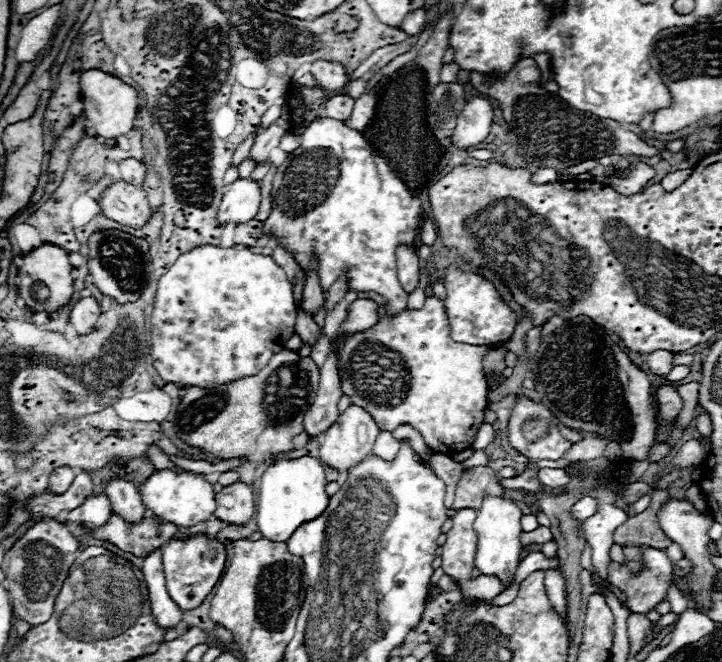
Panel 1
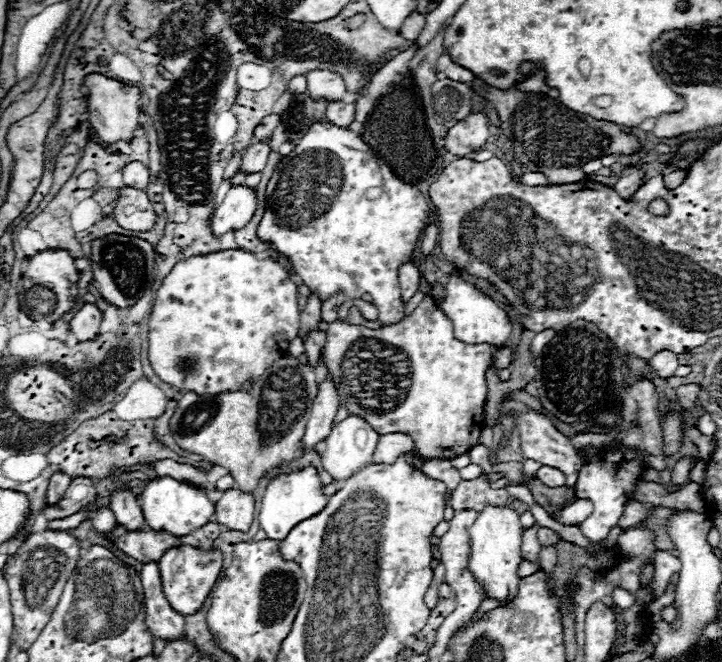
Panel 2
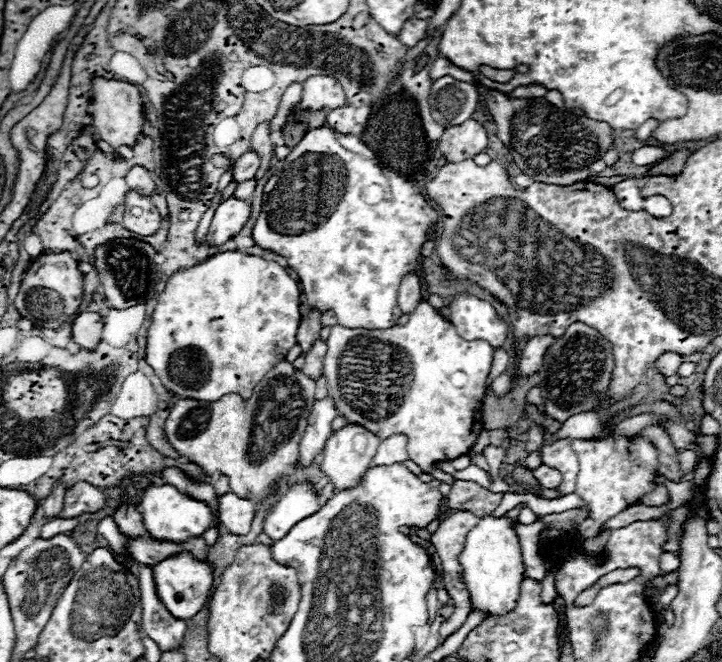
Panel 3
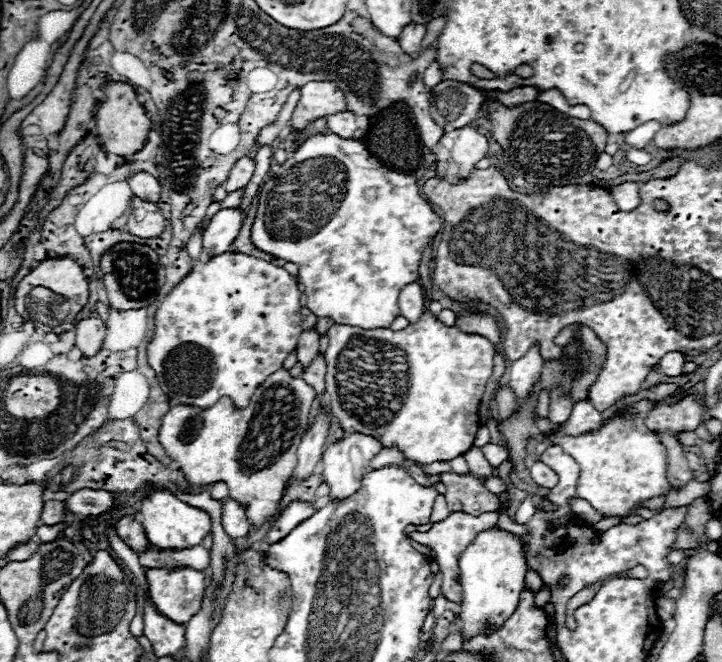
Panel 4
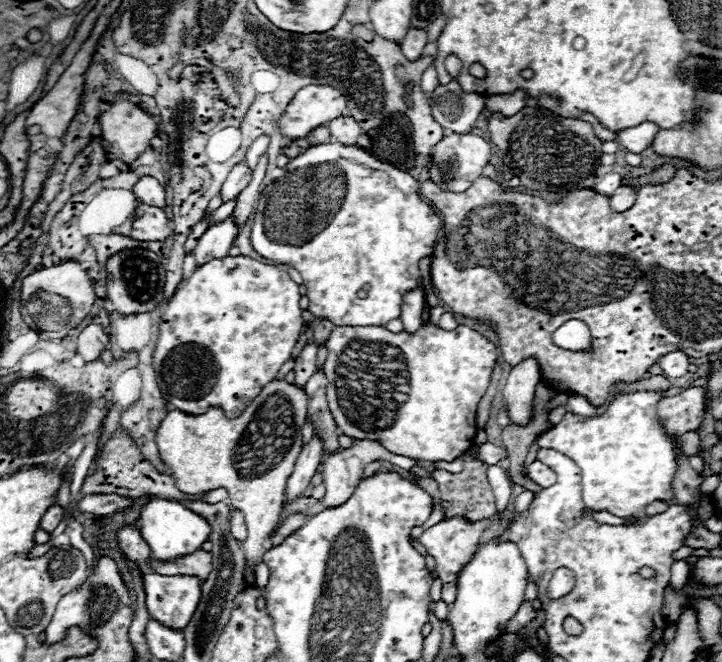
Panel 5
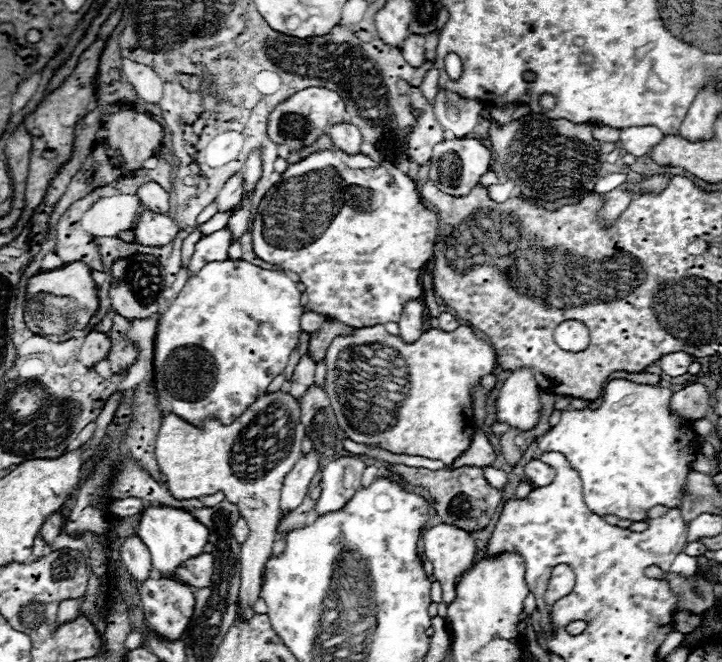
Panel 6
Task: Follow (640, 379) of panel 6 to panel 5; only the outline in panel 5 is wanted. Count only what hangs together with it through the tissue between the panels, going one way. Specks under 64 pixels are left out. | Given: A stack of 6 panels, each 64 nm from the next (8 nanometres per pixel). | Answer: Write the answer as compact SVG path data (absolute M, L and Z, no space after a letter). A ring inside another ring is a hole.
M652 376L652 378L642 378L640 382L624 383L620 382L617 387L624 392L631 391L652 391L666 392L672 384L664 376Z

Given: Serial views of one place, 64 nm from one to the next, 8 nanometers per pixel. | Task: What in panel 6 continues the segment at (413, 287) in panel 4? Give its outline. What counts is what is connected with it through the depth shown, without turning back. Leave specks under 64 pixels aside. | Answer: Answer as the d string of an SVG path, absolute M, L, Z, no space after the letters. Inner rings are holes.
M410 300L404 306L404 312L400 316L400 336L406 342L416 342L422 334L422 316L424 316L424 302L420 300Z

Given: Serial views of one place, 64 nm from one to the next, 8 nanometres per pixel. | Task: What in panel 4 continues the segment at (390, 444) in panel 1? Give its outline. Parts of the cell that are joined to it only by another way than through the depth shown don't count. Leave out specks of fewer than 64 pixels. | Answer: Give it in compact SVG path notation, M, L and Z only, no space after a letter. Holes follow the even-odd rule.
M382 446L382 450L372 458L370 468L376 470L376 468L390 466L390 464L402 464L404 460L406 460L406 456L398 448L386 448L386 446Z

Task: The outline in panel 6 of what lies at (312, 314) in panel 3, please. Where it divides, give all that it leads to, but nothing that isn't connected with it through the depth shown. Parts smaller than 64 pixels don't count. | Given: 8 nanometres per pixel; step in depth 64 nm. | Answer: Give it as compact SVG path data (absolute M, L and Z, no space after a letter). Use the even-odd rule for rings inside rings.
M308 352L300 358L300 362L296 364L294 368L294 374L292 374L292 386L290 386L290 392L294 398L302 398L304 392L308 390L308 386L314 382L314 370L316 370L316 362L308 356Z

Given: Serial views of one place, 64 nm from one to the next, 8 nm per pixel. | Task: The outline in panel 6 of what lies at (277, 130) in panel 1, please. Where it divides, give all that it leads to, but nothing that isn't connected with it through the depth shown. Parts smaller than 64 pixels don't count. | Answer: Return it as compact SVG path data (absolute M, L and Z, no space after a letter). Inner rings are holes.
M236 172L232 178L228 178L228 182L222 186L222 190L216 198L218 210L222 212L228 208L234 208L240 202L242 192L244 192L244 176L242 176L242 172Z

